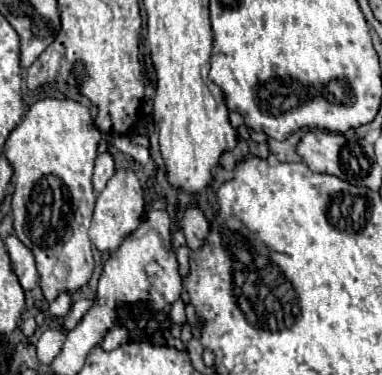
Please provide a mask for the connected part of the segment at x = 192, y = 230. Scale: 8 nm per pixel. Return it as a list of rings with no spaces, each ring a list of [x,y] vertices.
[[[197,207],[185,209],[181,223],[183,223],[181,227],[183,227],[189,249],[199,249],[203,245],[207,233],[209,233],[209,223],[207,223],[203,211]]]

